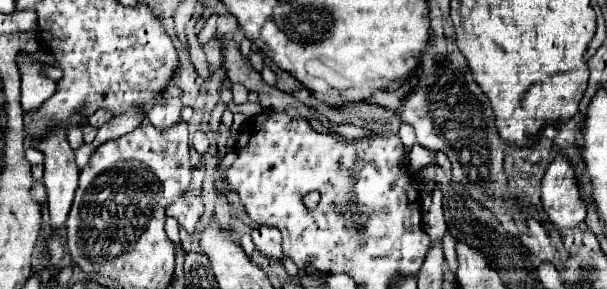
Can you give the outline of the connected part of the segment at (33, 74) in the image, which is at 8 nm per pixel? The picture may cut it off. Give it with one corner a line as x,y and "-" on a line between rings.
17,57
21,71
21,105
25,111
37,109
55,93
55,81
41,75
41,65
29,57

